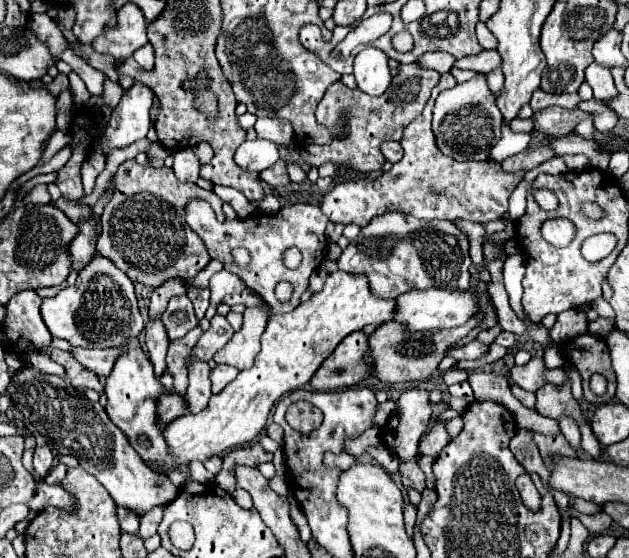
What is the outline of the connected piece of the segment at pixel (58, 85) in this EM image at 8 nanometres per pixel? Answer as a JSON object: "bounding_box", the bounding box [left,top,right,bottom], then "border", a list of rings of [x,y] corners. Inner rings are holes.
{"bounding_box":[45,74,69,96],"border":[[[59,74],[49,86],[45,86],[53,96],[57,96],[59,92],[63,92],[63,90],[67,90],[69,88],[69,80],[67,80],[67,76],[65,74]]]}

